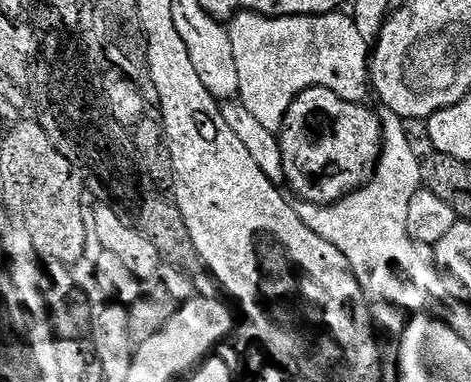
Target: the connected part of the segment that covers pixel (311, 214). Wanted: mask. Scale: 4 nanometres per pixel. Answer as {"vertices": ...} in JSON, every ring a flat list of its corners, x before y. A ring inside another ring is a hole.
{"vertices":[[380,106,379,120,383,123,383,151,379,154,379,161,370,179,357,191,339,199,335,203,320,205,318,203,295,203,295,211,317,233,317,237,325,237,329,245,341,249,345,253,345,261,353,269,357,281,361,285,363,295,371,306,371,318,380,328,387,331,402,332,409,315,408,313,423,313,427,306,439,295,439,290,445,287,440,278,441,272,435,265,435,248,426,243,415,243,409,237,409,205,413,197,423,190,421,181,421,155,415,152,411,139,407,136,408,124,393,109]]}

